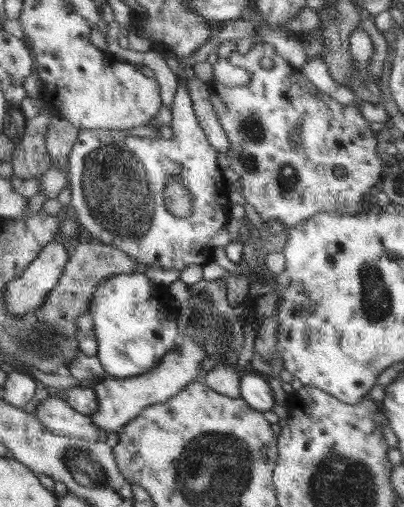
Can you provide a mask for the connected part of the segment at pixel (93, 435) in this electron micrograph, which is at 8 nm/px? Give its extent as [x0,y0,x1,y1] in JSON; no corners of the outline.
[33,393,107,443]

